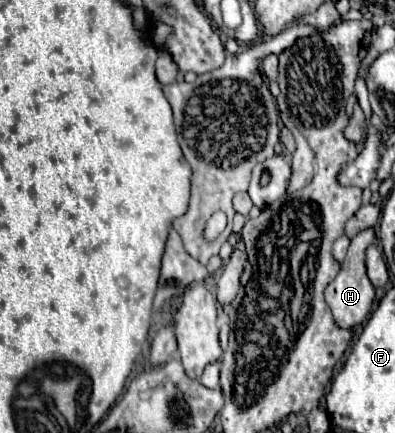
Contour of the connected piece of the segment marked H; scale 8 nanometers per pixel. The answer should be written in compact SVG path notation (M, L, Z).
M368 227L368 229L362 229L352 241L350 241L350 247L348 247L348 255L346 255L346 261L342 263L342 269L340 273L336 275L336 279L326 287L326 303L328 307L332 309L334 313L334 319L340 327L354 327L354 325L360 325L364 323L364 319L368 317L370 309L372 309L372 303L374 303L374 287L366 275L366 265L364 265L364 259L366 259L366 247L372 245L376 241L376 231L374 227Z

